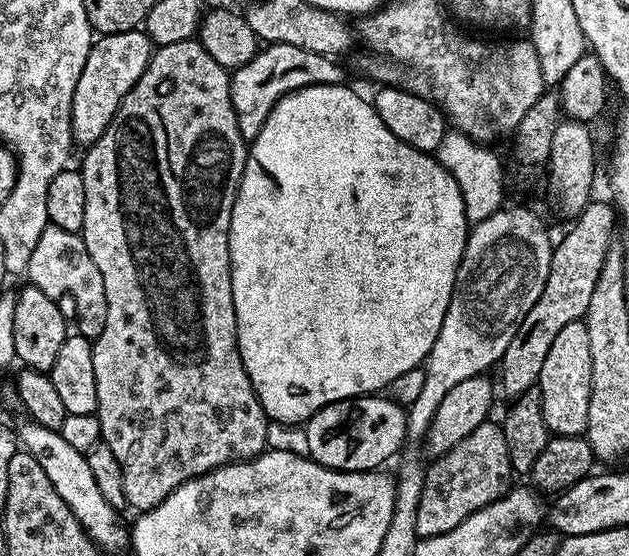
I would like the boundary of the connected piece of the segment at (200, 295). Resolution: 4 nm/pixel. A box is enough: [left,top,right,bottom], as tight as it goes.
[79,40,270,512]

